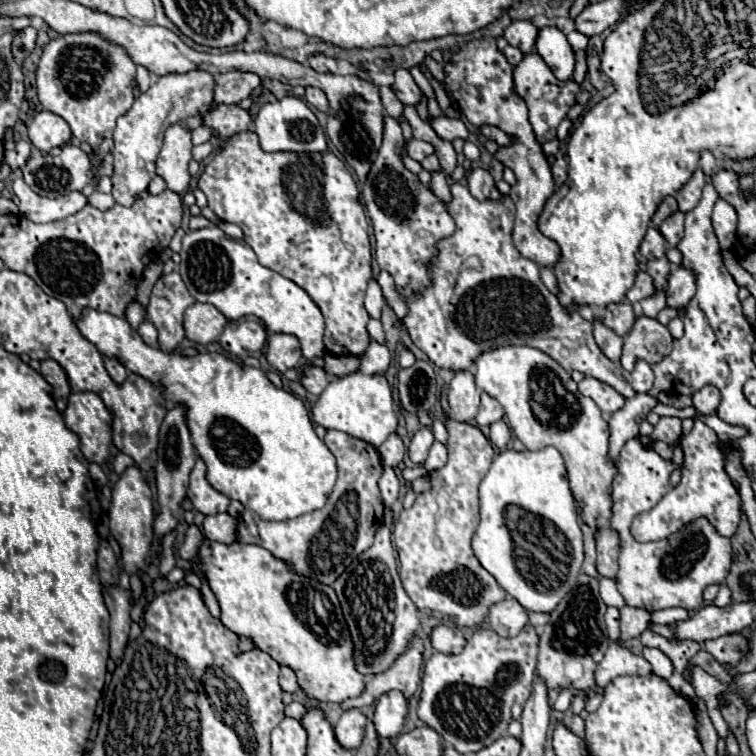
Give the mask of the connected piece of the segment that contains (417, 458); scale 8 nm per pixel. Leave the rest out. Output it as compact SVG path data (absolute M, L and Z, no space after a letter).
M420 428L420 430L412 436L410 446L408 446L408 456L410 456L410 460L416 462L416 464L422 464L422 462L426 460L426 456L428 456L428 450L430 450L432 442L434 442L432 430L430 430L430 428Z

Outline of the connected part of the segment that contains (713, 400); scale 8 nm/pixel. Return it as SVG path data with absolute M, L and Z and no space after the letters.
M704 386L692 396L692 406L696 408L696 414L698 414L696 418L714 414L718 404L720 404L720 392L716 386Z

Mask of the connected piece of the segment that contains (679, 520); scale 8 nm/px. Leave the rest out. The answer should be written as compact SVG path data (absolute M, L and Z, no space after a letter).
M702 420L694 422L690 434L682 436L682 450L684 450L684 464L682 464L682 478L680 484L666 494L652 510L638 514L632 522L632 534L638 542L652 542L662 540L680 530L684 524L692 522L694 518L708 518L708 522L722 534L732 536L740 522L740 496L730 482L730 476L724 470L724 456L718 448L718 436L712 428L708 428Z

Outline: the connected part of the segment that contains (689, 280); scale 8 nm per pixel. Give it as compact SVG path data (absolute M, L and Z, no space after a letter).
M678 266L672 270L670 280L668 280L668 290L666 290L666 304L672 308L684 308L686 302L696 292L696 276L692 270Z

